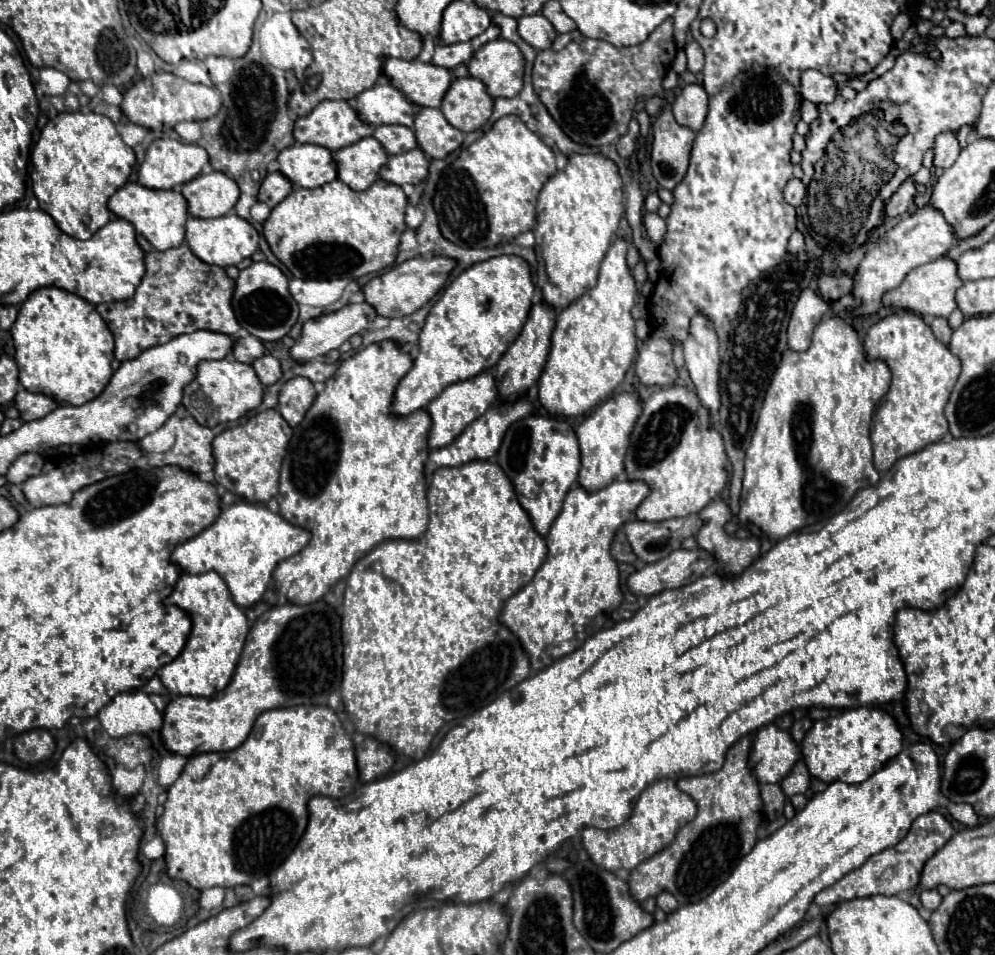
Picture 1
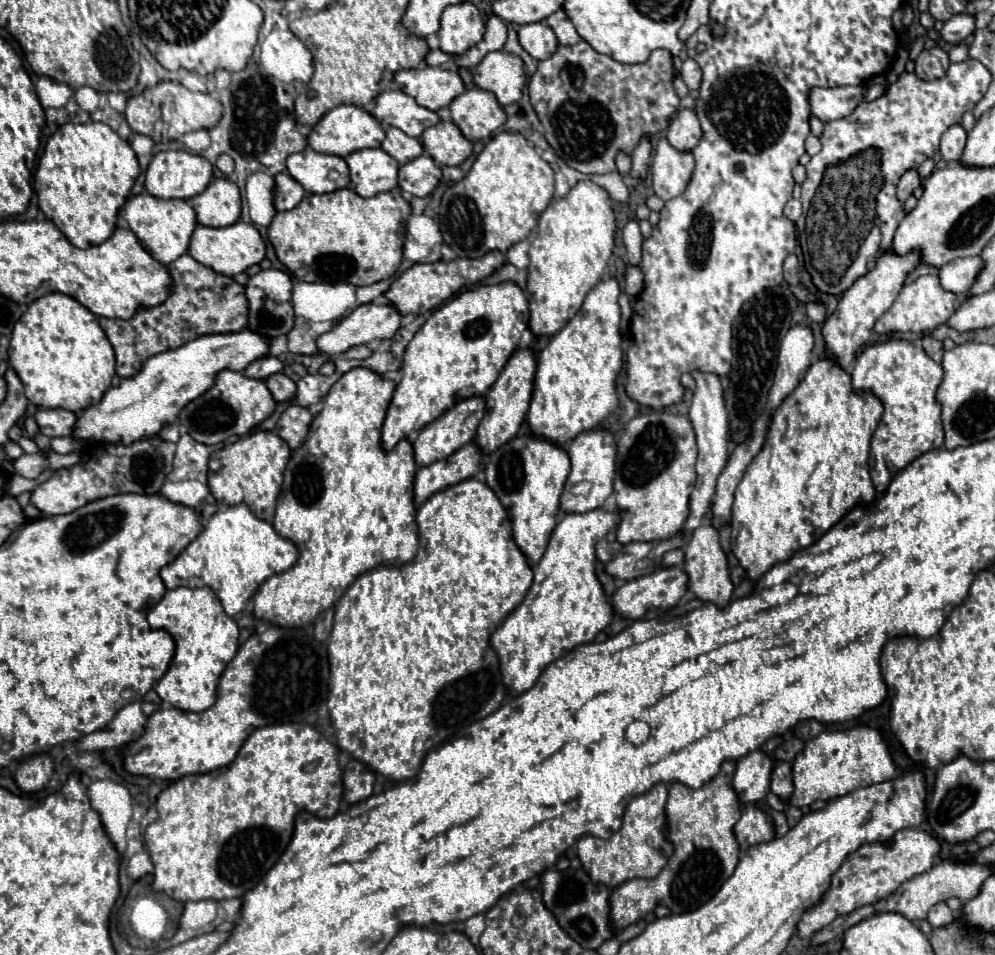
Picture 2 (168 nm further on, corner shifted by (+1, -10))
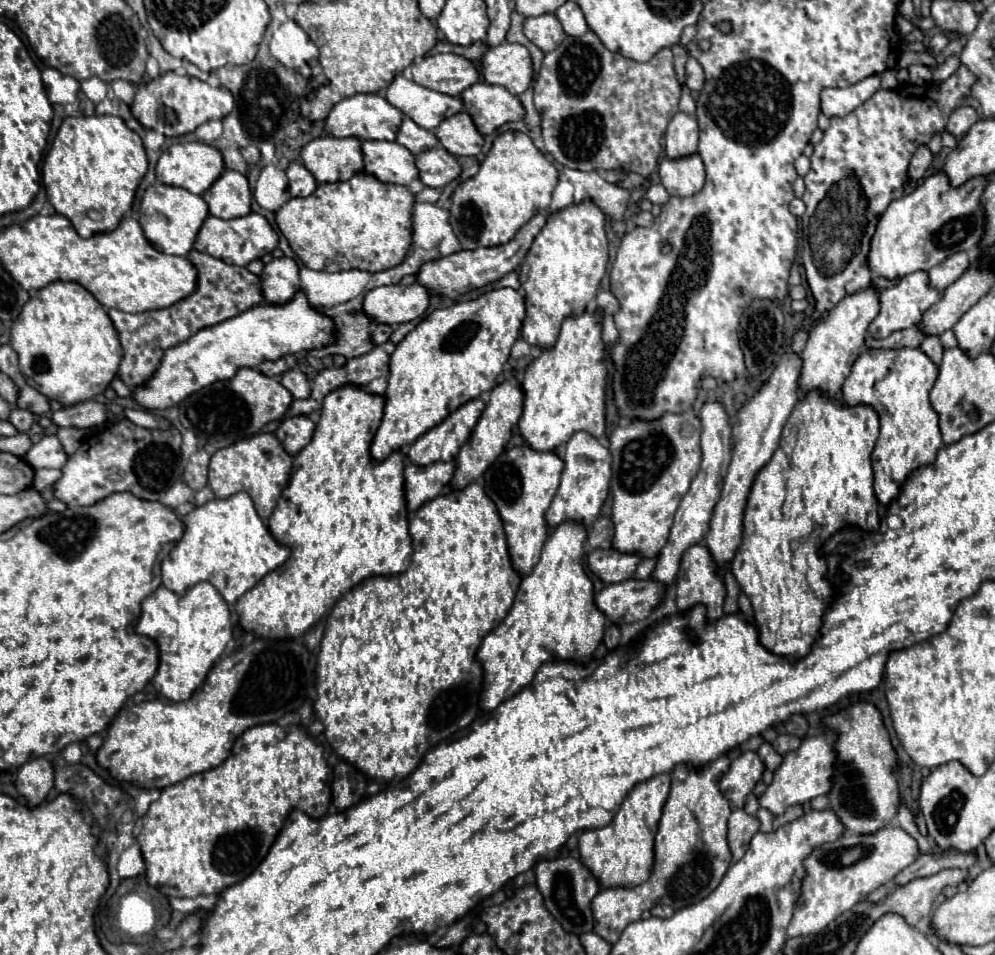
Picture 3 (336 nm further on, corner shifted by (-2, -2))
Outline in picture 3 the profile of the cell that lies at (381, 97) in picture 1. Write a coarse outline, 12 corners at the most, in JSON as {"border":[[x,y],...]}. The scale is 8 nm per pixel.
{"border":[[404,75],[386,99],[416,125],[434,131],[464,109],[460,97],[426,89]]}

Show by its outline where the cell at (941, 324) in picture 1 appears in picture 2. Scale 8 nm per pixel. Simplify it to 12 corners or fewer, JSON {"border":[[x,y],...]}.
{"border":[[923,337],[925,353],[941,363],[943,343],[933,337]]}

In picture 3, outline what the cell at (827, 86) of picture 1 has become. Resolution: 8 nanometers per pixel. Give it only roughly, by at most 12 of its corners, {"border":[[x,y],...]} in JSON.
{"border":[[880,75],[822,91],[822,113],[844,117],[880,89]]}

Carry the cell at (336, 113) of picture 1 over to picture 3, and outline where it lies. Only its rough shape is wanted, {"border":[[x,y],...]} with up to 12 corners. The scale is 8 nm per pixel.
{"border":[[378,93],[336,103],[334,137],[394,141],[404,113]]}

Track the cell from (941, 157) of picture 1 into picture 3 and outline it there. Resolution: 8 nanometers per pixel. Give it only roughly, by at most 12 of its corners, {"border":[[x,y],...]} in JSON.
{"border":[[960,105],[952,111],[946,131],[964,137],[978,121],[974,107]]}

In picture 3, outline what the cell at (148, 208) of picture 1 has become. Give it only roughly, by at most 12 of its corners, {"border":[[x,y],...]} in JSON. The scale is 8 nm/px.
{"border":[[156,181],[140,225],[162,253],[186,257],[208,217],[200,195]]}

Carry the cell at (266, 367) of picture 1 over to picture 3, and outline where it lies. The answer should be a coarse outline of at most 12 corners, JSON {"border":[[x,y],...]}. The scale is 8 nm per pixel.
{"border":[[300,369],[286,371],[280,383],[294,399],[310,397],[310,383]]}

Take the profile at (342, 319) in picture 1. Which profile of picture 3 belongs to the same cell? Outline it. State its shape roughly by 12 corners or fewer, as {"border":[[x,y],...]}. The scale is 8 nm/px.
{"border":[[418,281],[366,293],[364,313],[378,323],[418,319],[430,291]]}

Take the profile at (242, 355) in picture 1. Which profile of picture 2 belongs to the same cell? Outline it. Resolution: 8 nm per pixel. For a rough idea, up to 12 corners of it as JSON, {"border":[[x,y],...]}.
{"border":[[259,357],[243,371],[253,379],[267,379],[283,369],[277,357]]}

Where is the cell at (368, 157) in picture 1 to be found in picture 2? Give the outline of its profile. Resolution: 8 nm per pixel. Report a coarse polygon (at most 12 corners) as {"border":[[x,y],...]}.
{"border":[[383,149],[345,157],[349,189],[373,197],[397,187],[399,163]]}

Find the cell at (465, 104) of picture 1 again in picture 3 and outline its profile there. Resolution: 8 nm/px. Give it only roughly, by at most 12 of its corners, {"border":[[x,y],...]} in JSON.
{"border":[[476,83],[462,93],[482,135],[524,117],[502,85]]}

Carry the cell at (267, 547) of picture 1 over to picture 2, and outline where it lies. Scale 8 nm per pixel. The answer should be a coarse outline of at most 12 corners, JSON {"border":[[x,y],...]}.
{"border":[[245,503],[217,511],[161,569],[229,617],[299,549]]}

